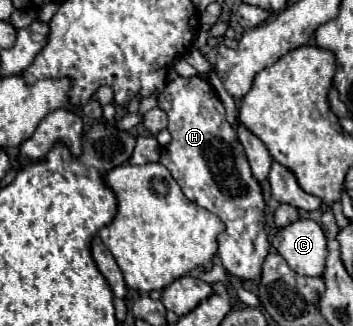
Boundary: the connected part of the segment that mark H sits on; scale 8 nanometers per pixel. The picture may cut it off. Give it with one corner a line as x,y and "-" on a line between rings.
175,77
159,93
159,107
169,115
171,143
161,149
161,163
171,171
187,199
219,215
227,231
219,237
219,257
223,267
247,281
257,279
261,263
269,253
265,233
263,189
253,179
245,151
225,117
213,85
203,77

